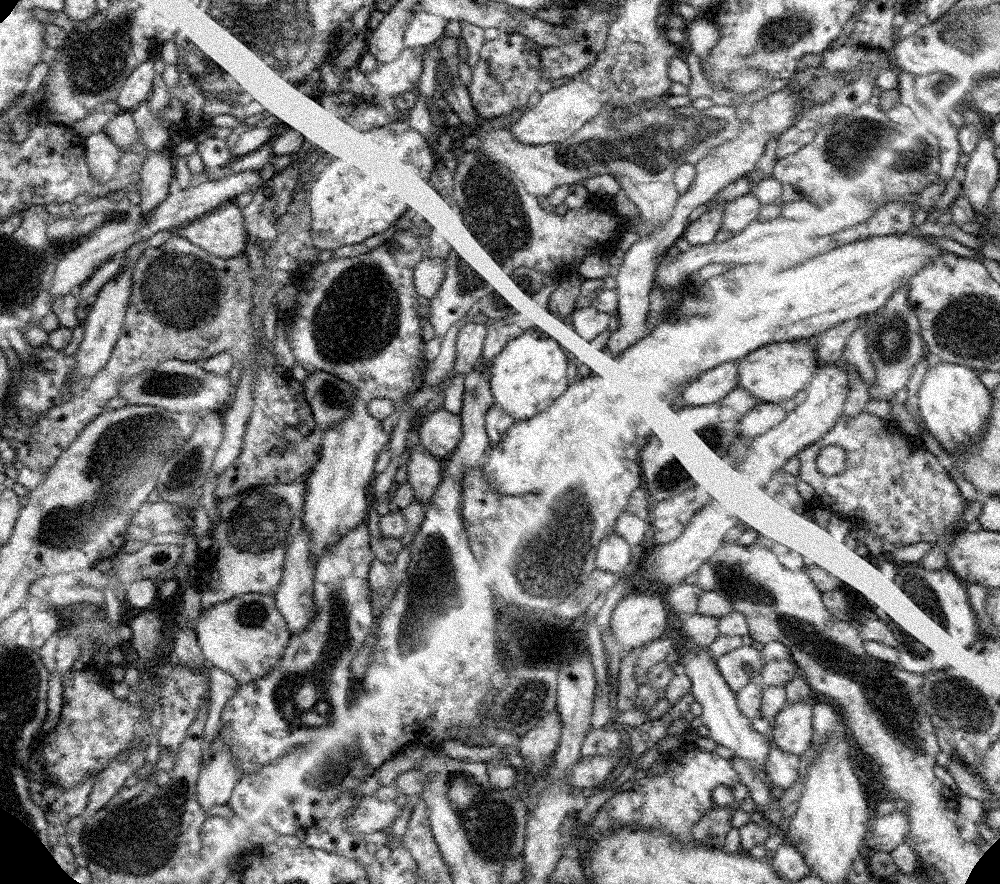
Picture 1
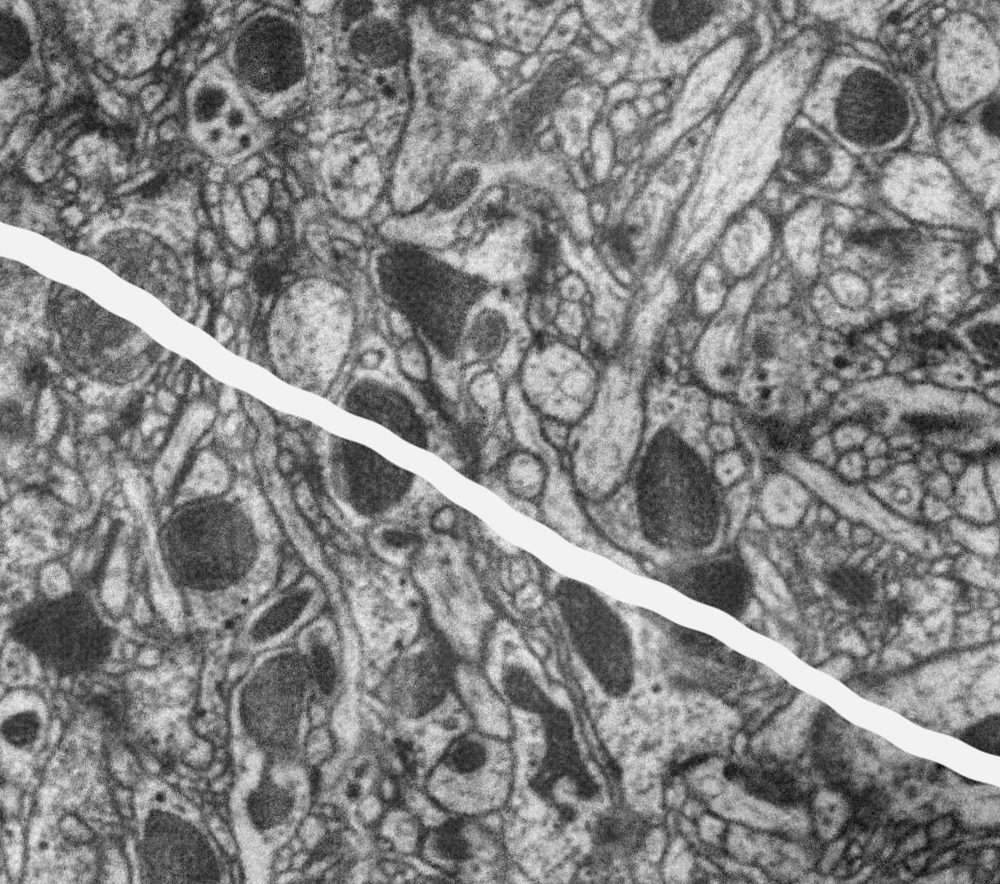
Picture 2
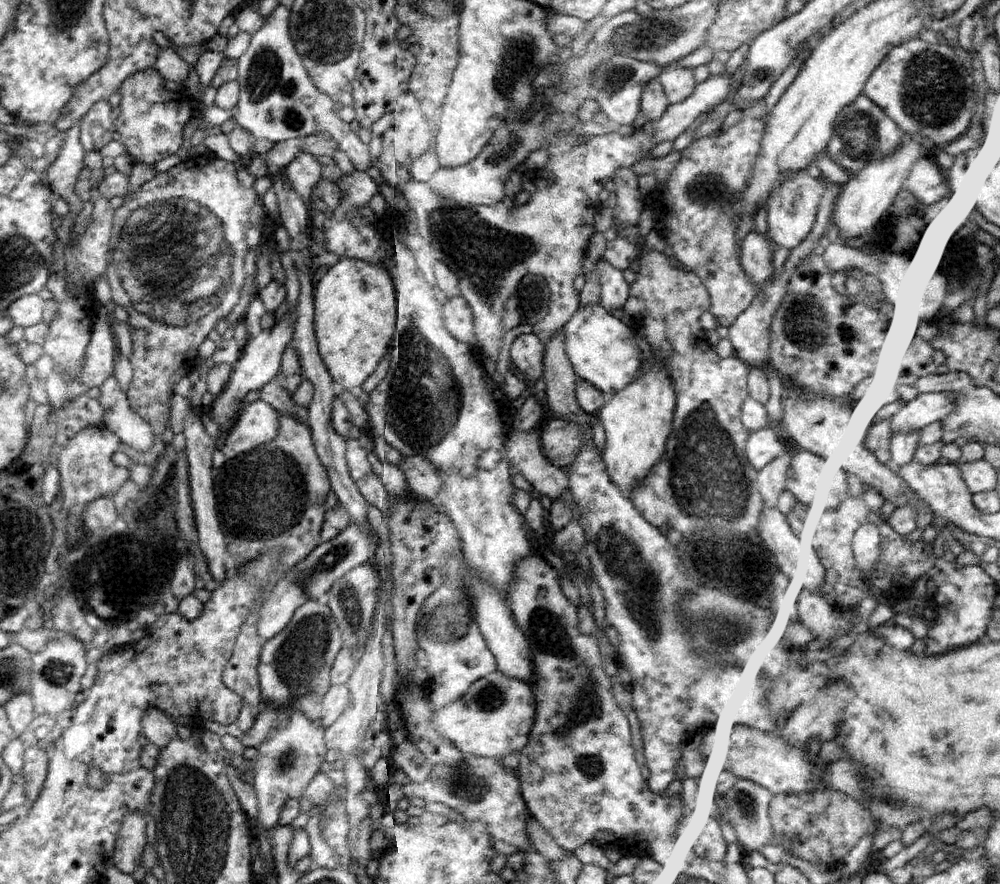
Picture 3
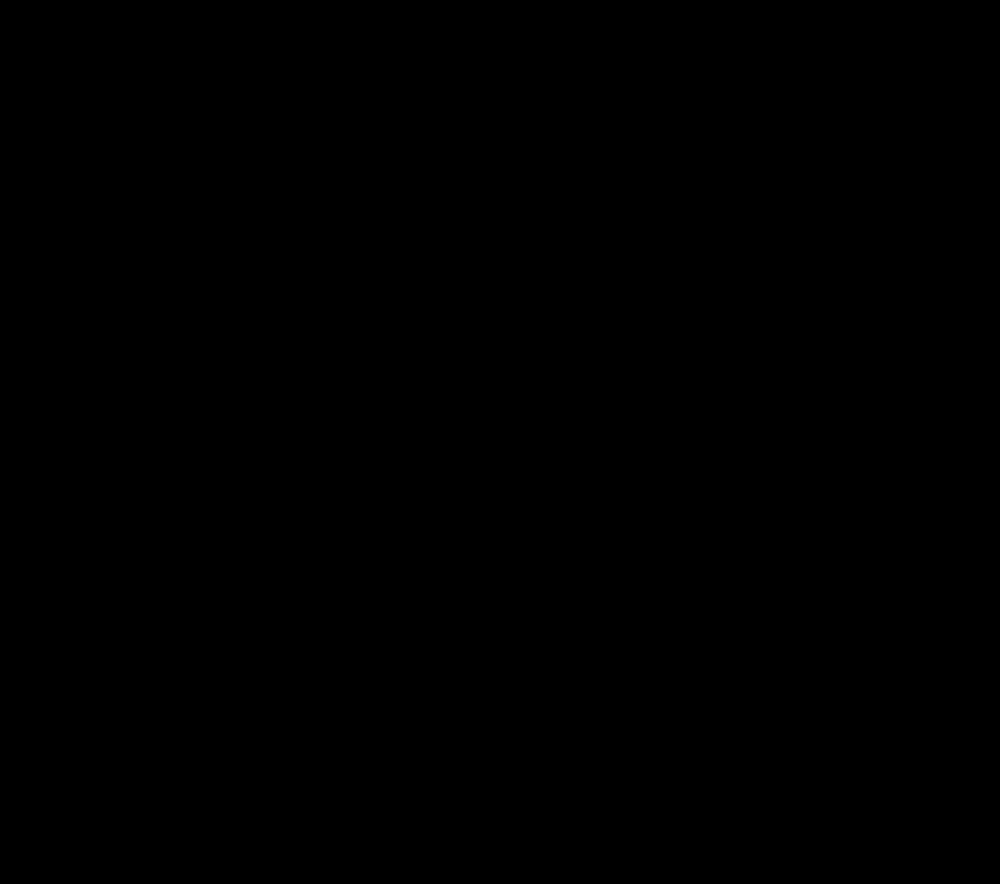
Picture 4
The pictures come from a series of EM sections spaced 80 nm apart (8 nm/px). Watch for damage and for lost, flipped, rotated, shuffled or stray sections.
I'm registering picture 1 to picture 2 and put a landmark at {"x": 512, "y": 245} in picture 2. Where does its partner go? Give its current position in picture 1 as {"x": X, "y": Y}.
{"x": 588, "y": 233}

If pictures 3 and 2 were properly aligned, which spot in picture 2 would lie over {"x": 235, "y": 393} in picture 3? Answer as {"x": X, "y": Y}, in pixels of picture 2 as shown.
{"x": 178, "y": 445}

